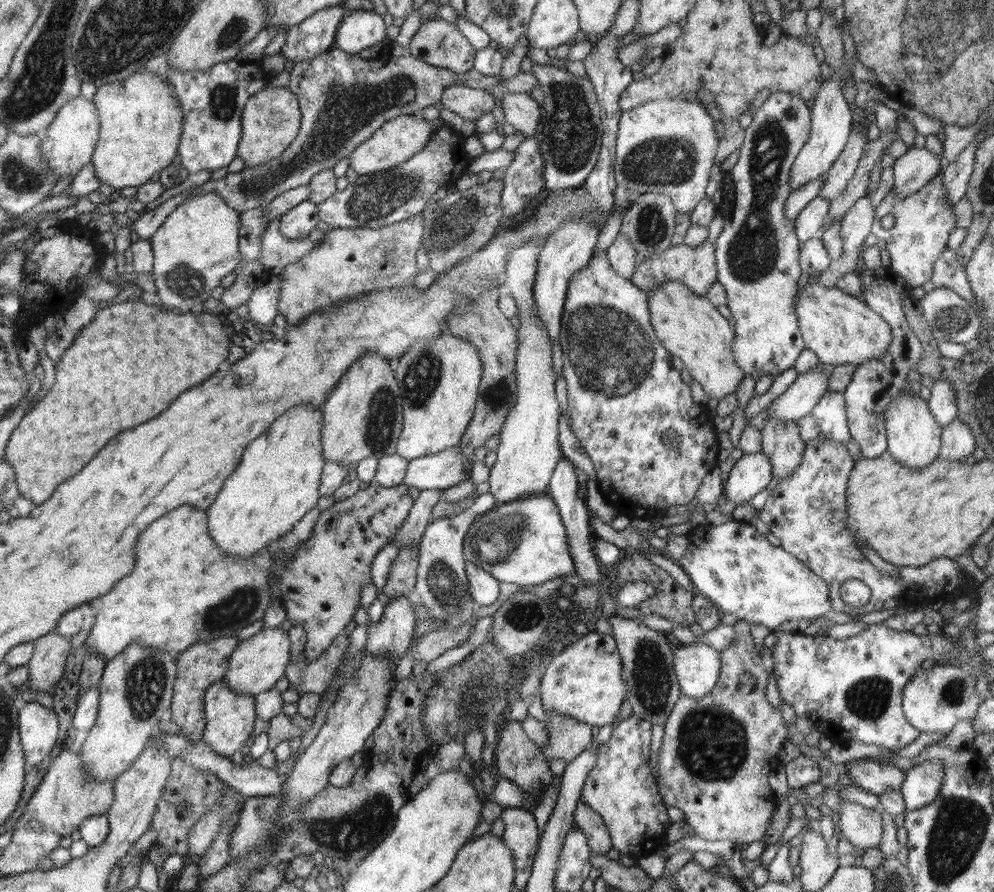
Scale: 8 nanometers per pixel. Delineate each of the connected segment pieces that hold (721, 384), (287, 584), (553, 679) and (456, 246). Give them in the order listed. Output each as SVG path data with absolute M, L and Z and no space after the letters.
M664 281L650 289L647 301L650 324L658 340L671 355L680 358L709 398L721 400L734 393L745 374L734 362L731 353L734 329L717 307L680 281Z
M373 482L366 490L358 490L351 498L334 502L332 506L322 510L310 537L304 541L304 546L291 554L286 570L282 569L280 572L282 595L279 598L287 619L293 626L302 627L305 630L307 641L304 654L308 661L314 663L334 638L343 633L354 621L357 606L361 604L360 592L371 582L371 564L374 557L385 544L395 538L412 506L413 500L403 485L382 487Z
M593 630L570 646L552 654L542 667L539 690L544 711L578 719L590 726L614 725L627 692L627 686L621 677L623 673L623 664L613 637Z
M490 179L466 190L450 190L439 201L428 202L421 215L424 221L422 244L429 258L429 266L440 275L467 256L480 250L495 236L503 216L501 205L502 179Z

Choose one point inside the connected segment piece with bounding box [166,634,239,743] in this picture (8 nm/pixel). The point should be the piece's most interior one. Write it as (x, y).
(202, 664)

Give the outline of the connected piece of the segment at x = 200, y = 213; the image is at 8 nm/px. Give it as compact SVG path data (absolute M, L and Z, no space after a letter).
M204 193L201 195L194 195L189 199L184 199L167 217L165 222L154 232L149 238L150 244L153 248L153 281L155 282L155 294L152 297L157 299L162 304L168 304L170 308L178 308L187 312L190 310L191 304L198 304L204 302L211 297L212 290L221 284L222 278L228 276L238 266L241 255L239 254L239 227L240 227L240 214L233 208L230 208L226 202L222 200L216 193Z

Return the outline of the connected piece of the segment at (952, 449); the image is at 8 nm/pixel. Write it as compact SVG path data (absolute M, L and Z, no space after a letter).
M956 418L942 428L940 457L950 462L960 462L974 454L976 440L970 428Z

